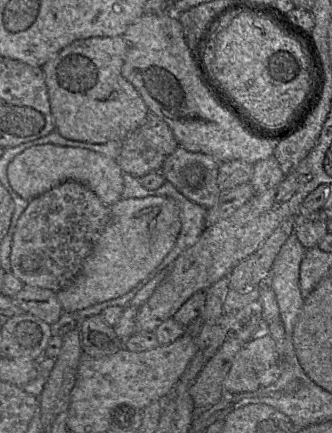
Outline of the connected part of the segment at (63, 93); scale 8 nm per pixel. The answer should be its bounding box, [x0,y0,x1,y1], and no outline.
[41,36,149,144]

